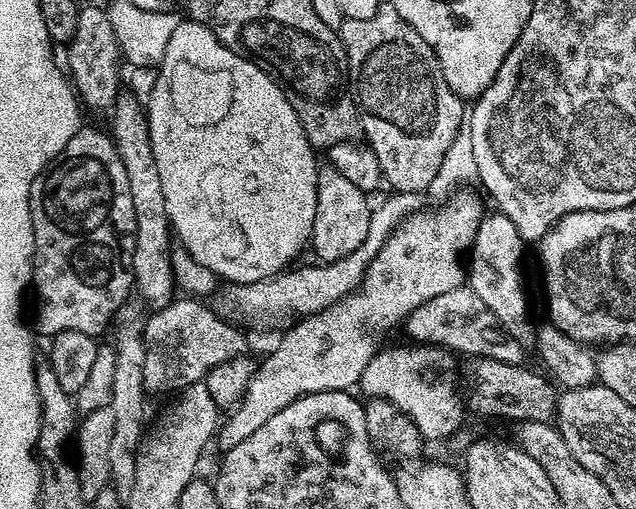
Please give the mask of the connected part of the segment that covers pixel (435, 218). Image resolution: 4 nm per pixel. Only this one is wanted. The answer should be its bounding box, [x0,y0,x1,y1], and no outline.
[219,187,483,450]

